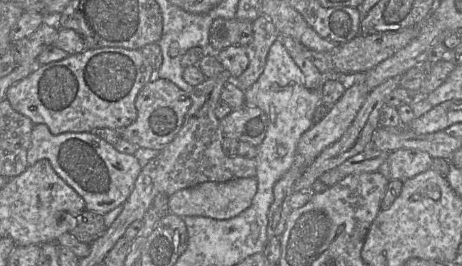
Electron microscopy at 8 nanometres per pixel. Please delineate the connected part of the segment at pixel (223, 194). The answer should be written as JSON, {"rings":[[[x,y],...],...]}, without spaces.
{"rings":[[[255,177],[232,179],[227,182],[204,182],[178,190],[169,197],[170,212],[180,217],[203,216],[217,220],[233,218],[250,207],[257,192]]]}

